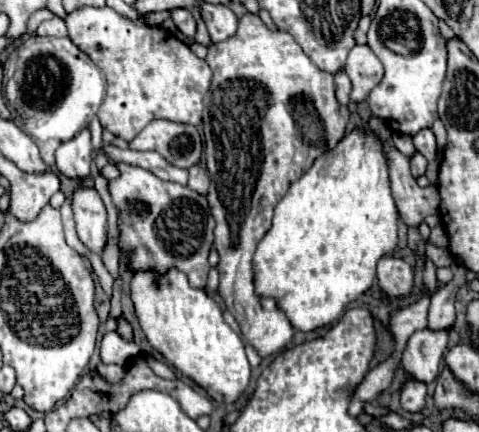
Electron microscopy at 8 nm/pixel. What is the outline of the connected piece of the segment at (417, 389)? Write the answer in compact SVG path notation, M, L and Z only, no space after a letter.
M408 376L408 382L402 386L402 408L408 412L422 412L426 408L426 384Z

